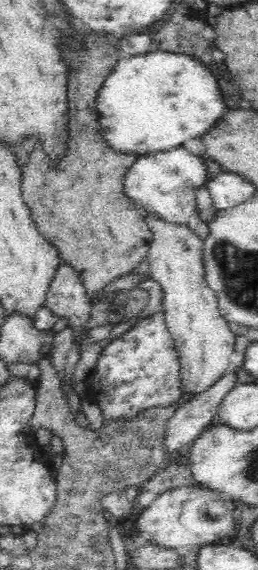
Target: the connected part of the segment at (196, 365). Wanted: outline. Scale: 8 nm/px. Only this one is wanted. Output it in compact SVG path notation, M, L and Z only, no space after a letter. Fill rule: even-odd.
M146 214L145 220L153 233L147 258L149 274L151 278L161 285L163 290L163 314L171 336L175 341L175 349L178 353L181 366L181 401L190 401L201 393L207 392L214 383L220 381L229 367L230 356L234 351L236 335L228 326L229 321L221 316L219 310L218 296L205 280L205 267L203 262L203 241L187 226L174 225L174 223L163 222L156 214Z

